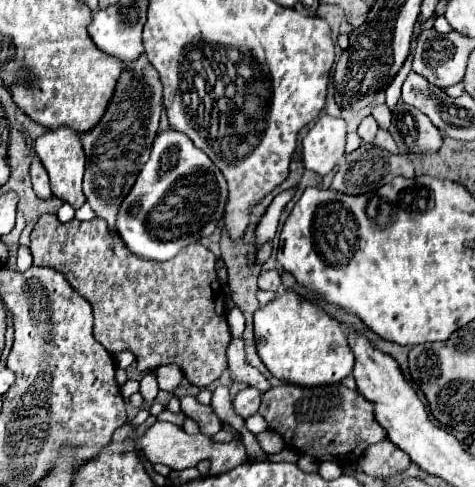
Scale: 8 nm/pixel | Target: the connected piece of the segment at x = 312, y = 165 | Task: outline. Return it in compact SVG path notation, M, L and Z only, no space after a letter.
M322 114L302 140L302 162L306 170L328 174L344 156L346 122Z

